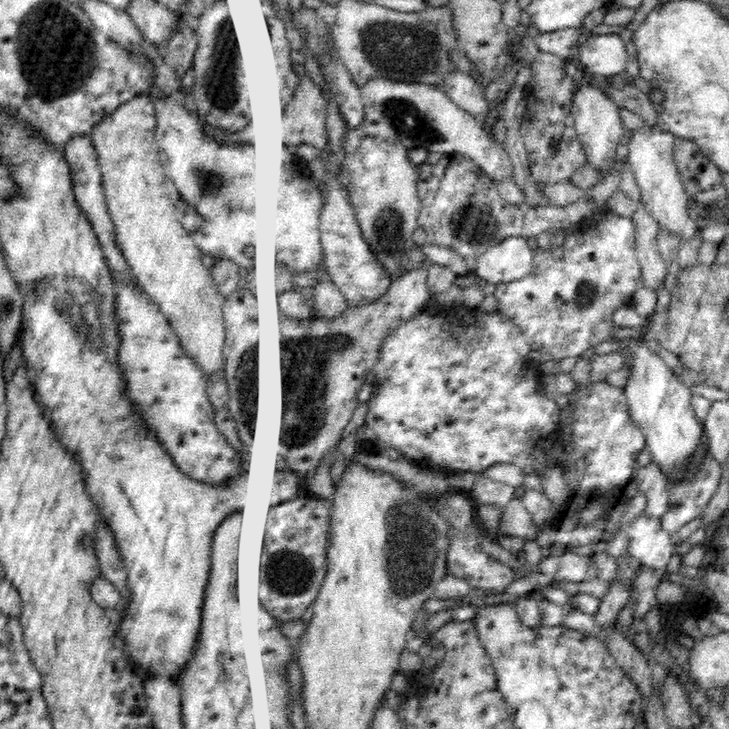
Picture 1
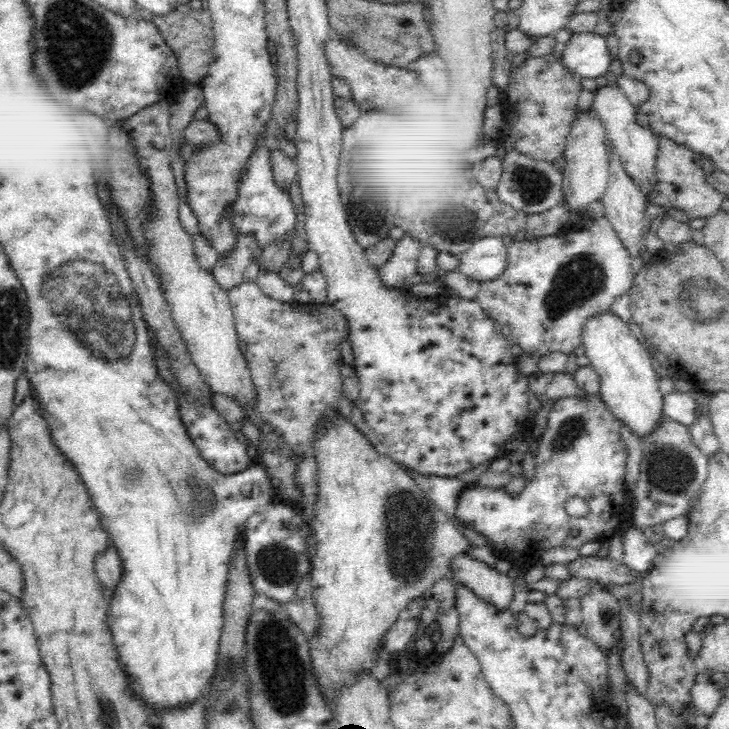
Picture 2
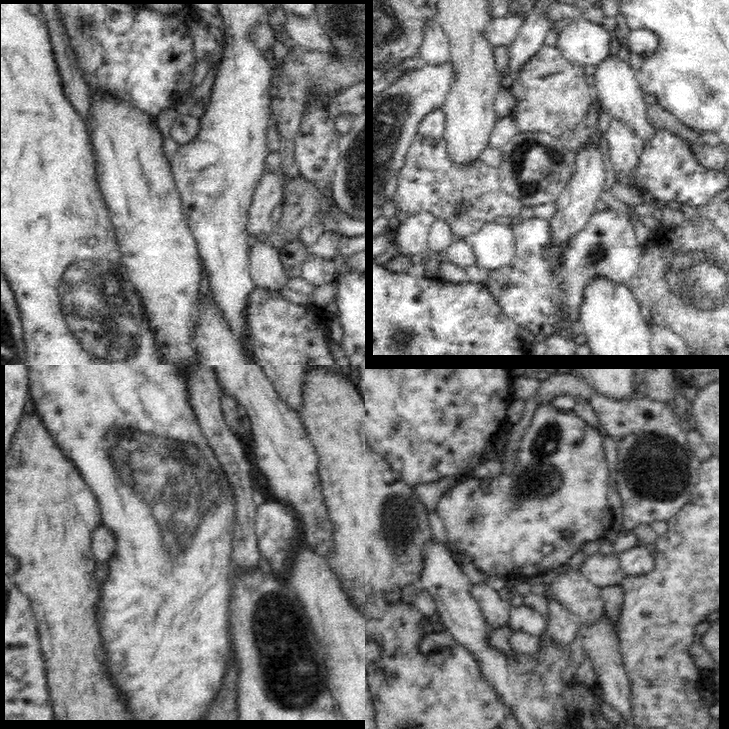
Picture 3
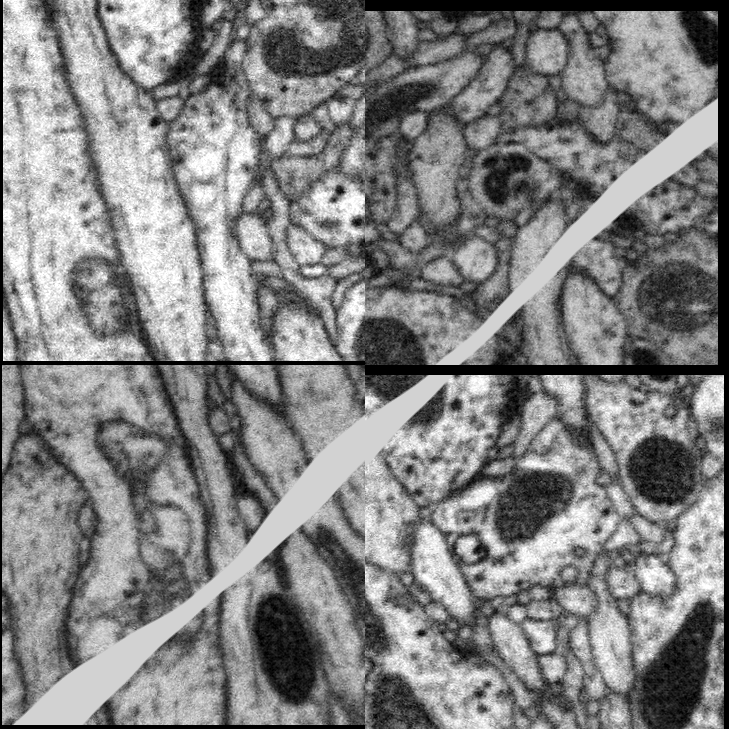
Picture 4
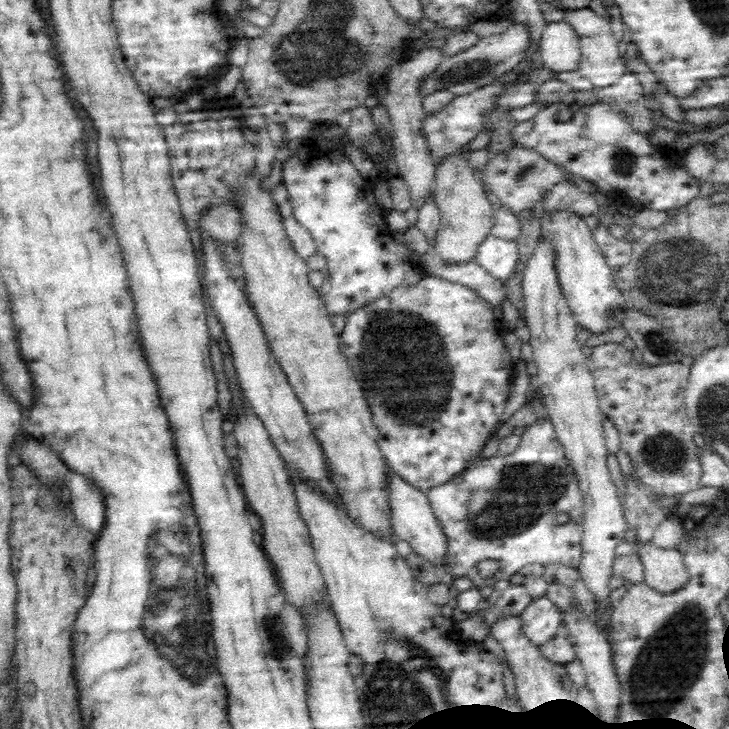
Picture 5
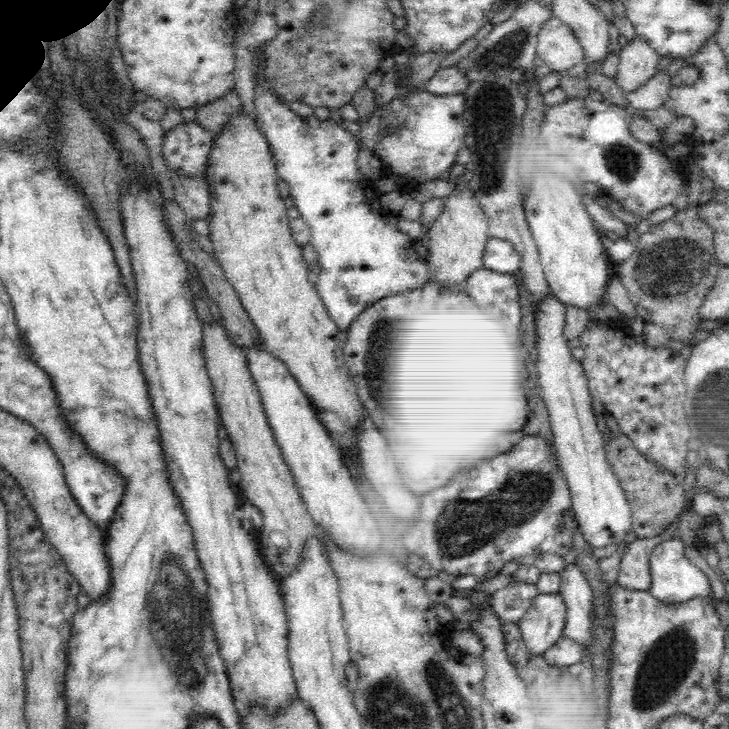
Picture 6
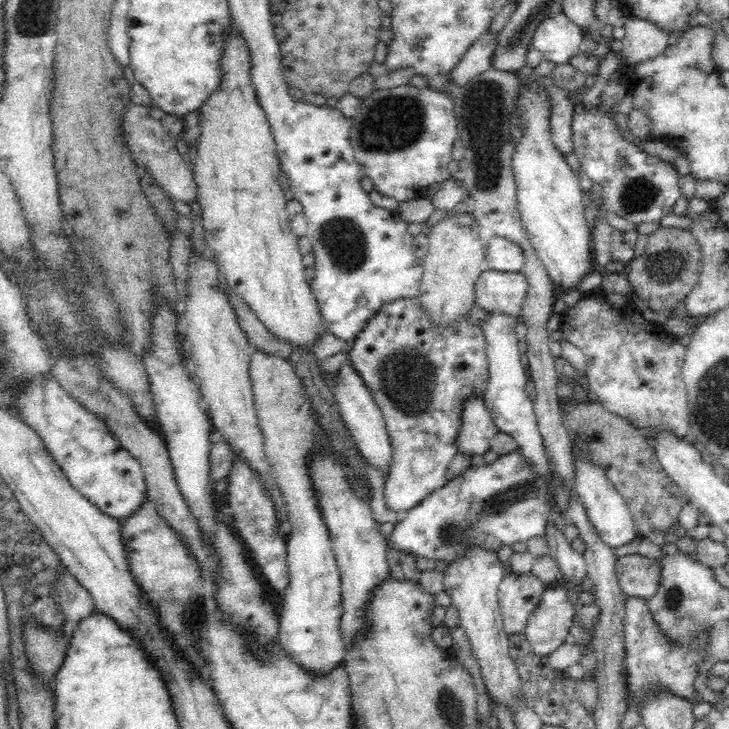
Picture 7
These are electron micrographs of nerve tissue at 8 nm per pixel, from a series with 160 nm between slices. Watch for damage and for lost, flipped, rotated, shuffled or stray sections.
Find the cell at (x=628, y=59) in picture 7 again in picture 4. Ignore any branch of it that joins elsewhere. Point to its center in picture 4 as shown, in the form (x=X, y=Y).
(x=601, y=122)

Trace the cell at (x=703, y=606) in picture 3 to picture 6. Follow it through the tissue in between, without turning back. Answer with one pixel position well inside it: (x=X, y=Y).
(x=666, y=660)

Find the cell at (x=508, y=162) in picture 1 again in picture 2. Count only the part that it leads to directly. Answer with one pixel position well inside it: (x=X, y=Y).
(x=373, y=86)

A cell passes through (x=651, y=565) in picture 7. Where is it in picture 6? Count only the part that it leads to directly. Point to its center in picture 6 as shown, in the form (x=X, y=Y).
(x=634, y=574)

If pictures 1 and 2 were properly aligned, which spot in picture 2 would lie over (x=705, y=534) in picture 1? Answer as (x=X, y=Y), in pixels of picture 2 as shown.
(x=688, y=535)

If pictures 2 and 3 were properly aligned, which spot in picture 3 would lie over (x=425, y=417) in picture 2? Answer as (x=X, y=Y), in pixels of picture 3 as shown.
(x=415, y=421)

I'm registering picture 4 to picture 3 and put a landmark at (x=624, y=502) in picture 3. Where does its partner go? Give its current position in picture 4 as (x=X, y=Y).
(x=631, y=510)

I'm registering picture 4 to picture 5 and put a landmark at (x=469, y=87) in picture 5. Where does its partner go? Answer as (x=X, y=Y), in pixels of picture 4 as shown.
(x=452, y=92)

